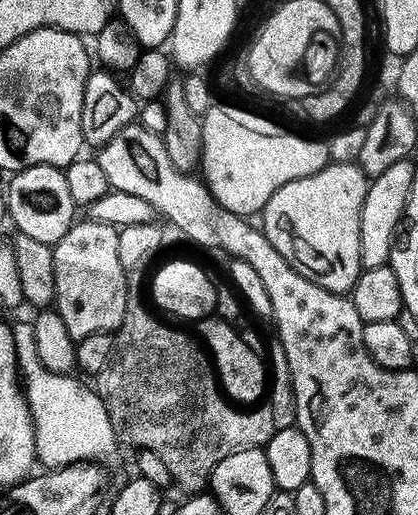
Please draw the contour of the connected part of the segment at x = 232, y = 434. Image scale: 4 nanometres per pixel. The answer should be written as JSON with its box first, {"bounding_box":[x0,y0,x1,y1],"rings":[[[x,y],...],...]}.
{"bounding_box":[94,281,276,493],"rings":[[[135,281],[128,282],[127,312],[113,338],[115,352],[105,369],[94,376],[95,392],[101,397],[109,413],[116,440],[120,444],[128,443],[139,451],[157,453],[157,457],[161,457],[161,461],[165,461],[165,466],[169,468],[171,482],[176,488],[179,486],[186,493],[202,492],[211,482],[213,469],[217,469],[217,465],[221,465],[225,457],[241,453],[241,449],[266,448],[276,431],[271,406],[259,405],[254,409],[244,409],[232,403],[219,386],[215,368],[204,348],[194,338],[191,340],[185,332],[154,319],[147,312]]]}

